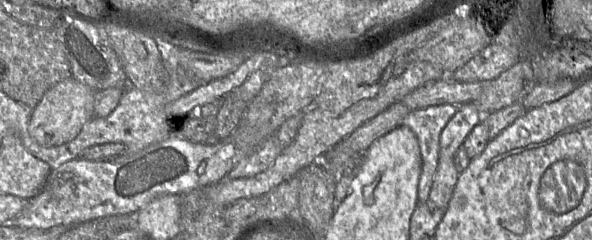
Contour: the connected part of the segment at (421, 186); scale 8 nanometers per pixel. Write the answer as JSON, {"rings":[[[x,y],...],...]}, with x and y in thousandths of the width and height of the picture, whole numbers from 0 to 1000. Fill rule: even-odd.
{"rings":[[[733,438],[694,458],[682,496],[682,525],[703,563],[709,613],[713,700],[706,763],[706,846],[721,842],[742,675],[743,563],[774,442]]]}

